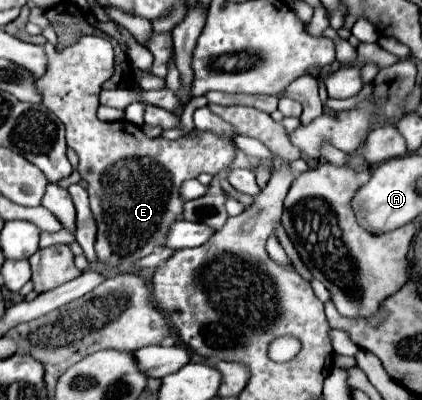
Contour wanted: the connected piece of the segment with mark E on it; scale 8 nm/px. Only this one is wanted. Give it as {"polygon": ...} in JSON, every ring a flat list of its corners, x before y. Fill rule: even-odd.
{"polygon":[[83,36,77,44,67,46,65,50,55,50,45,42,47,52,47,70,43,78,37,80,39,90,43,92,43,104,65,124,67,146,73,148,79,156,79,174,89,182,89,200,95,214,99,232,97,232,97,256,109,266,129,270,139,258,149,256,157,246,167,238,167,230,177,216,183,214,185,200,181,198,181,184,189,178,197,178,207,172,211,176,227,170,235,158,235,148,229,140,223,140,211,132,197,130,197,136,185,136,179,140,165,138,147,138,139,126,131,122,101,122,95,114,99,106,99,90,105,80,113,76,113,46,103,36]]}

